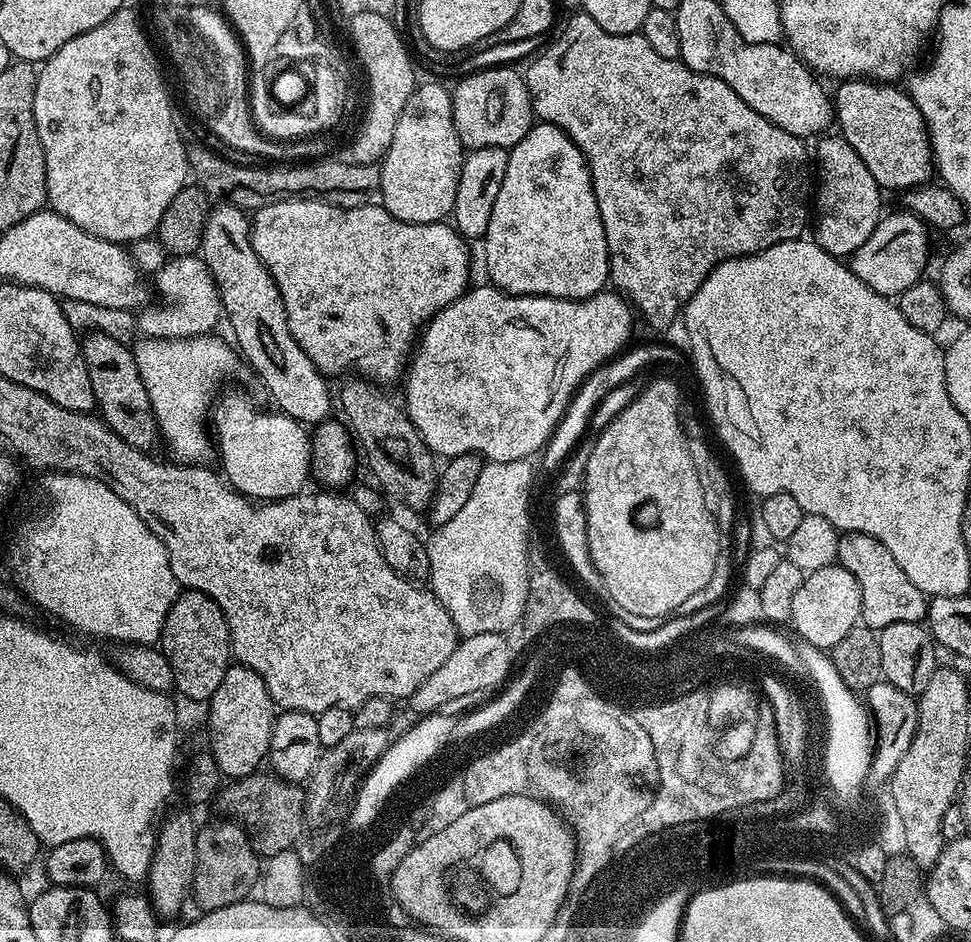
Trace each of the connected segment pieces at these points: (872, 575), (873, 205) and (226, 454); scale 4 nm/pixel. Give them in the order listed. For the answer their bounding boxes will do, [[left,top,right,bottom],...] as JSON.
[[835,532,929,630],[814,134,882,258],[210,392,312,502]]

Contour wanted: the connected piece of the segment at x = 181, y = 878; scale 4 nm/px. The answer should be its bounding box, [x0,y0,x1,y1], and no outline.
[146,810,197,919]

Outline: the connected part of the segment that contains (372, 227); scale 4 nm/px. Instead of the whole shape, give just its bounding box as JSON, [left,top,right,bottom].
[250,198,470,386]

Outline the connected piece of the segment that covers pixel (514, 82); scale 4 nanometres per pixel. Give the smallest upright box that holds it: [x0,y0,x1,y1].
[451,66,534,150]

